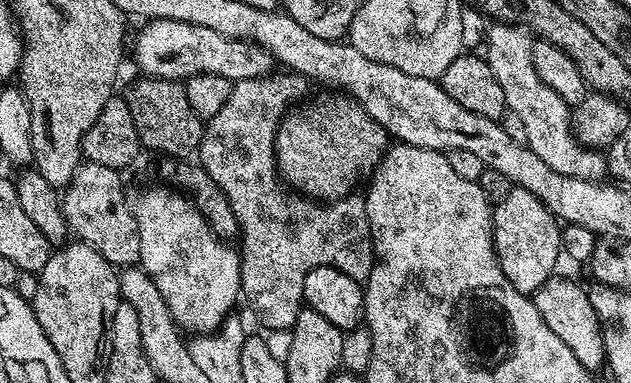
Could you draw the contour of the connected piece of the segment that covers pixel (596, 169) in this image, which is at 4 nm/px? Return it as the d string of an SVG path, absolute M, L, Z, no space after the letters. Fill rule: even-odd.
M495 22L485 34L485 57L489 68L493 68L493 76L497 76L497 84L501 84L501 92L505 92L505 104L508 110L517 112L517 117L525 123L527 144L553 172L561 172L565 176L584 178L590 182L598 182L608 177L606 157L598 149L584 144L573 129L573 110L568 106L541 76L537 76L537 68L533 68L533 38L524 27L512 26L510 22Z

